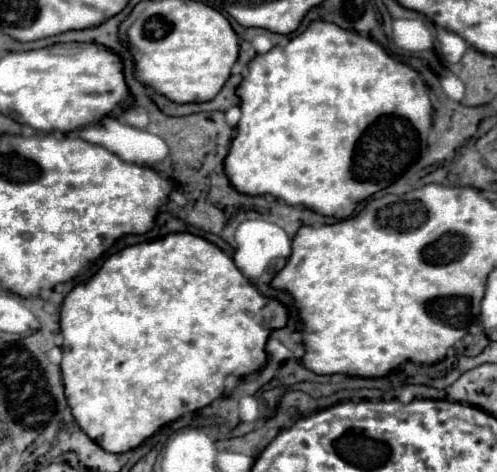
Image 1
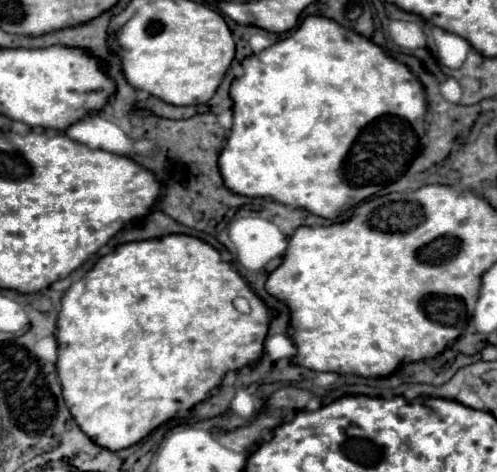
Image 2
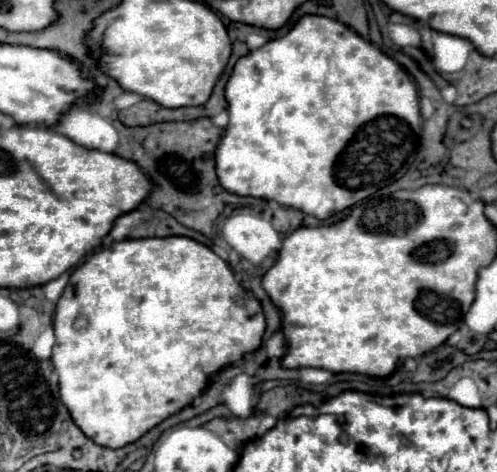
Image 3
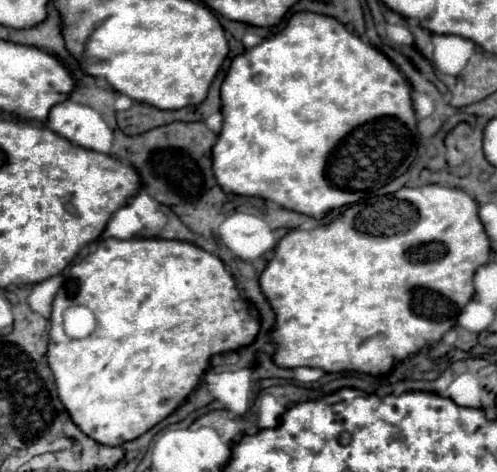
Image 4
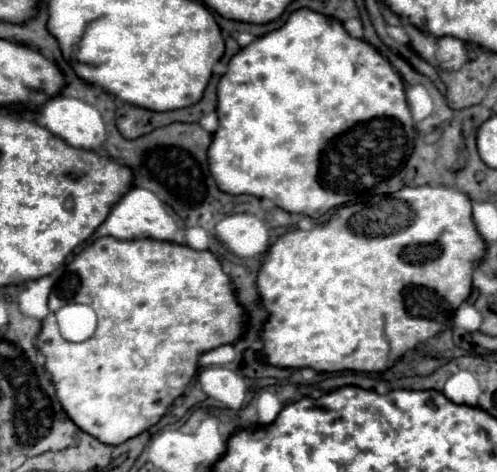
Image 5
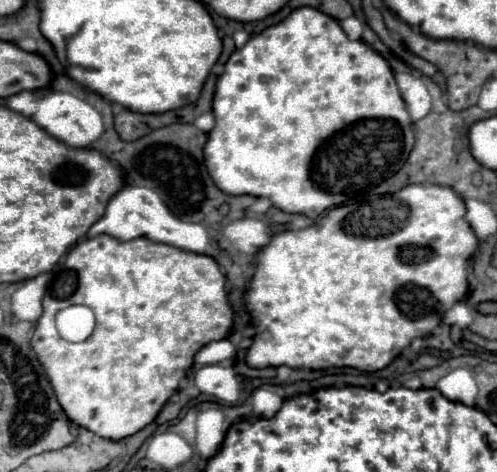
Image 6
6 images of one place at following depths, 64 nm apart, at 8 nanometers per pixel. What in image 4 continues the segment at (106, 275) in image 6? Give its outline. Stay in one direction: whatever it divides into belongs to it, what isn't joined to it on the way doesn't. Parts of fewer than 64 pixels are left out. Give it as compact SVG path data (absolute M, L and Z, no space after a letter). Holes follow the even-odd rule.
M136 238L136 240L102 240L98 244L98 248L94 252L90 252L88 256L84 256L80 262L68 266L64 270L64 278L68 276L68 284L64 282L64 286L60 288L60 292L54 298L52 304L52 330L50 330L50 348L48 348L48 364L54 372L56 378L56 388L58 392L62 392L62 404L68 410L72 422L92 440L96 440L98 444L104 446L122 446L124 442L136 440L138 436L142 436L144 432L148 432L152 426L156 426L158 422L162 422L166 416L170 416L202 382L202 374L210 368L210 360L212 356L220 356L220 354L230 354L236 352L244 346L250 346L258 332L260 332L260 314L256 310L254 304L250 304L236 288L236 282L232 278L232 274L224 268L222 260L206 250L202 250L200 246L192 244L192 242L182 242L182 240L164 240L164 238ZM72 306L86 306L94 312L96 316L96 328L90 336L76 340L70 338L64 332L64 312Z

